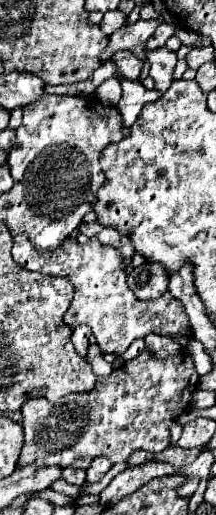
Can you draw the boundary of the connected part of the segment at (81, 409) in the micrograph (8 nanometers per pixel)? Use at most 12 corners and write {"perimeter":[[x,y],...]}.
{"perimeter":[[145,349],[21,409],[19,467],[169,447],[199,375]]}

